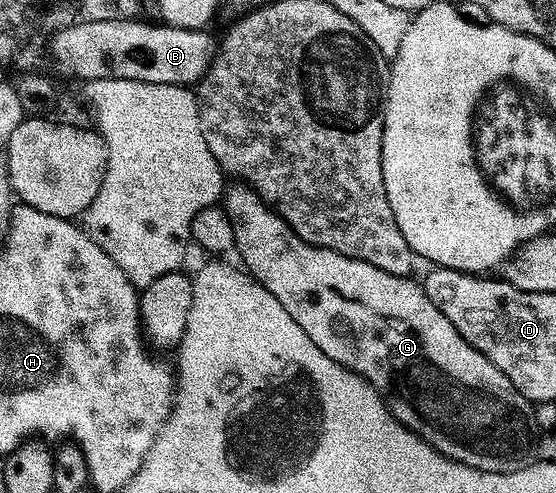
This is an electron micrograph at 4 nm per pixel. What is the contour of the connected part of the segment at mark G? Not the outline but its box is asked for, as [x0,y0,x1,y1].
[222,181,538,471]

